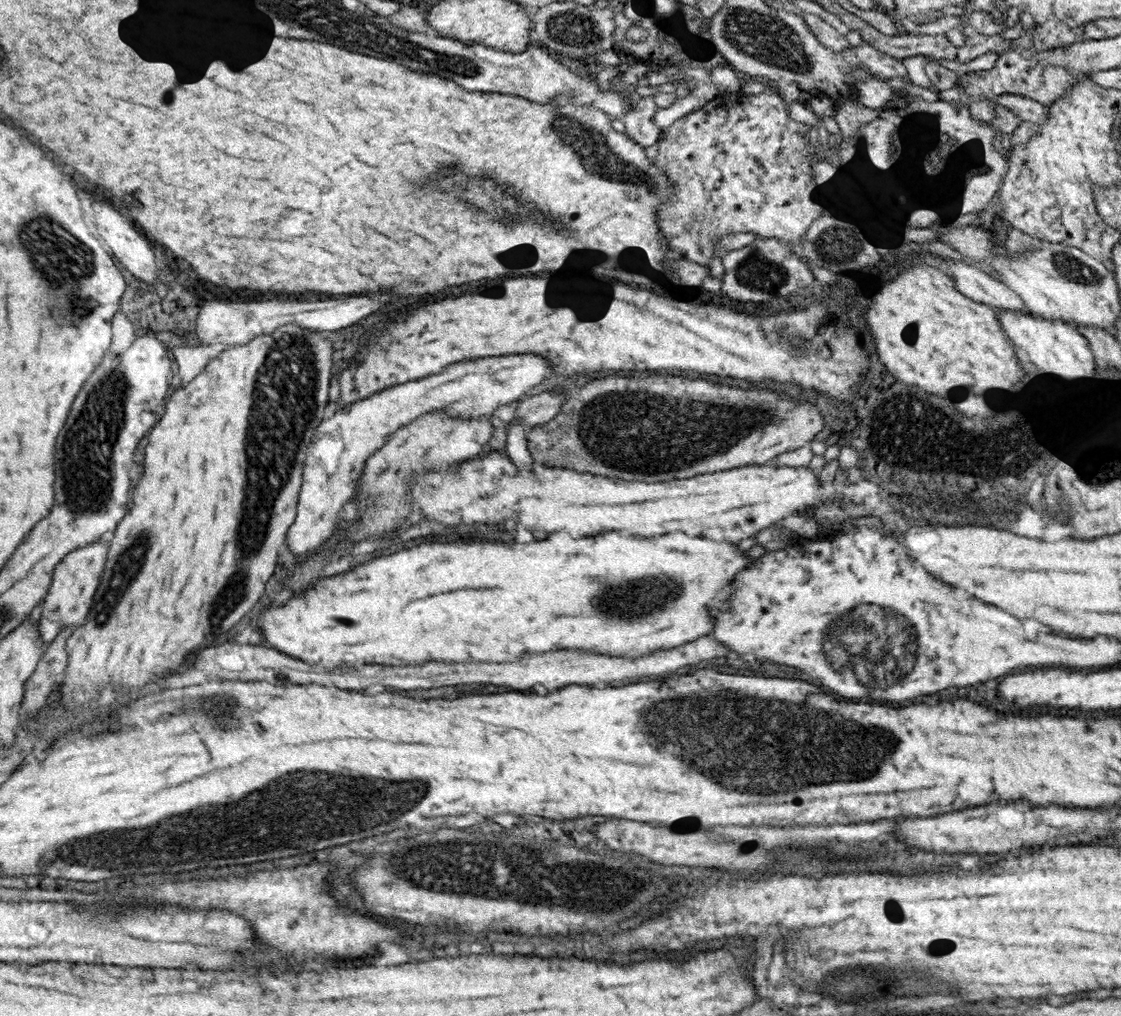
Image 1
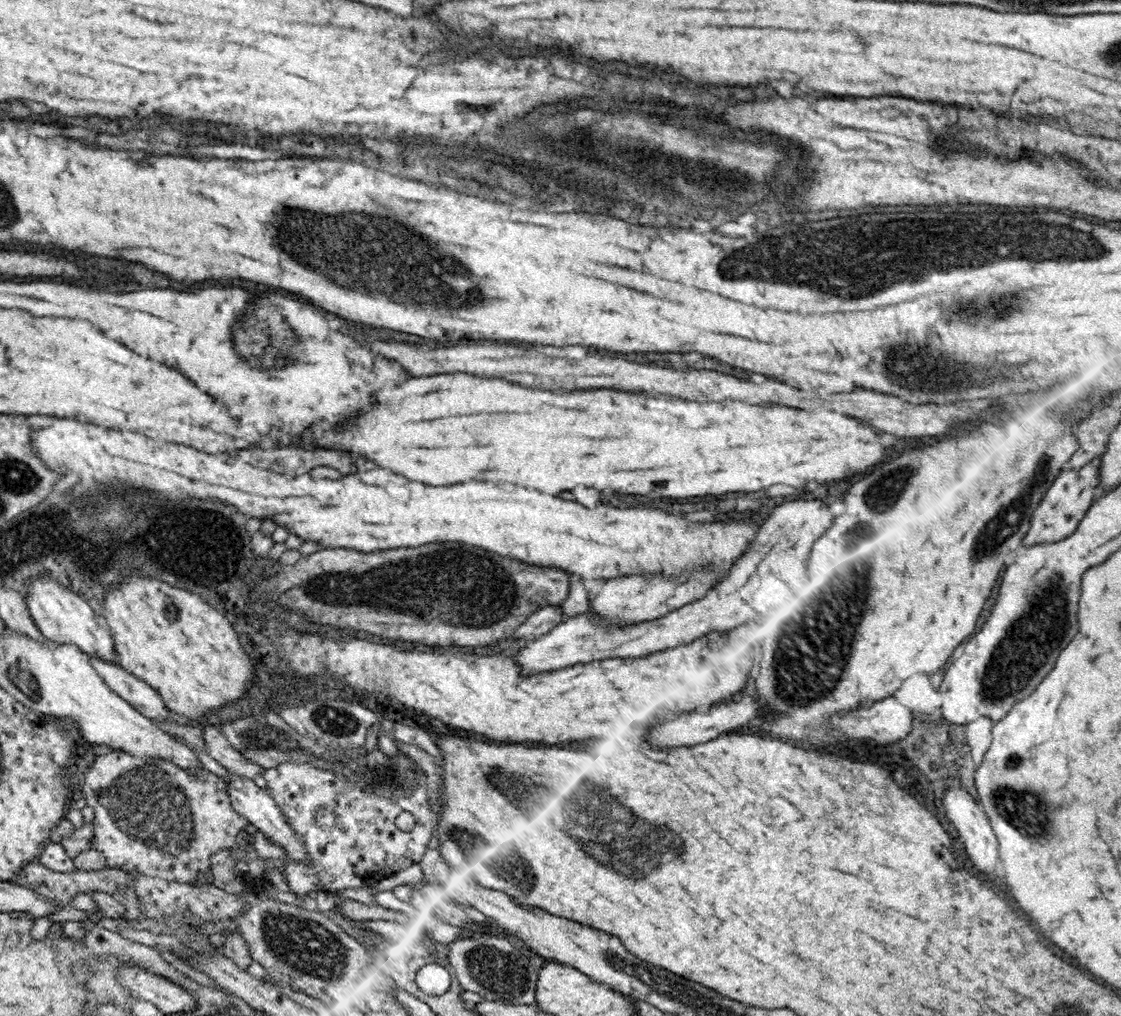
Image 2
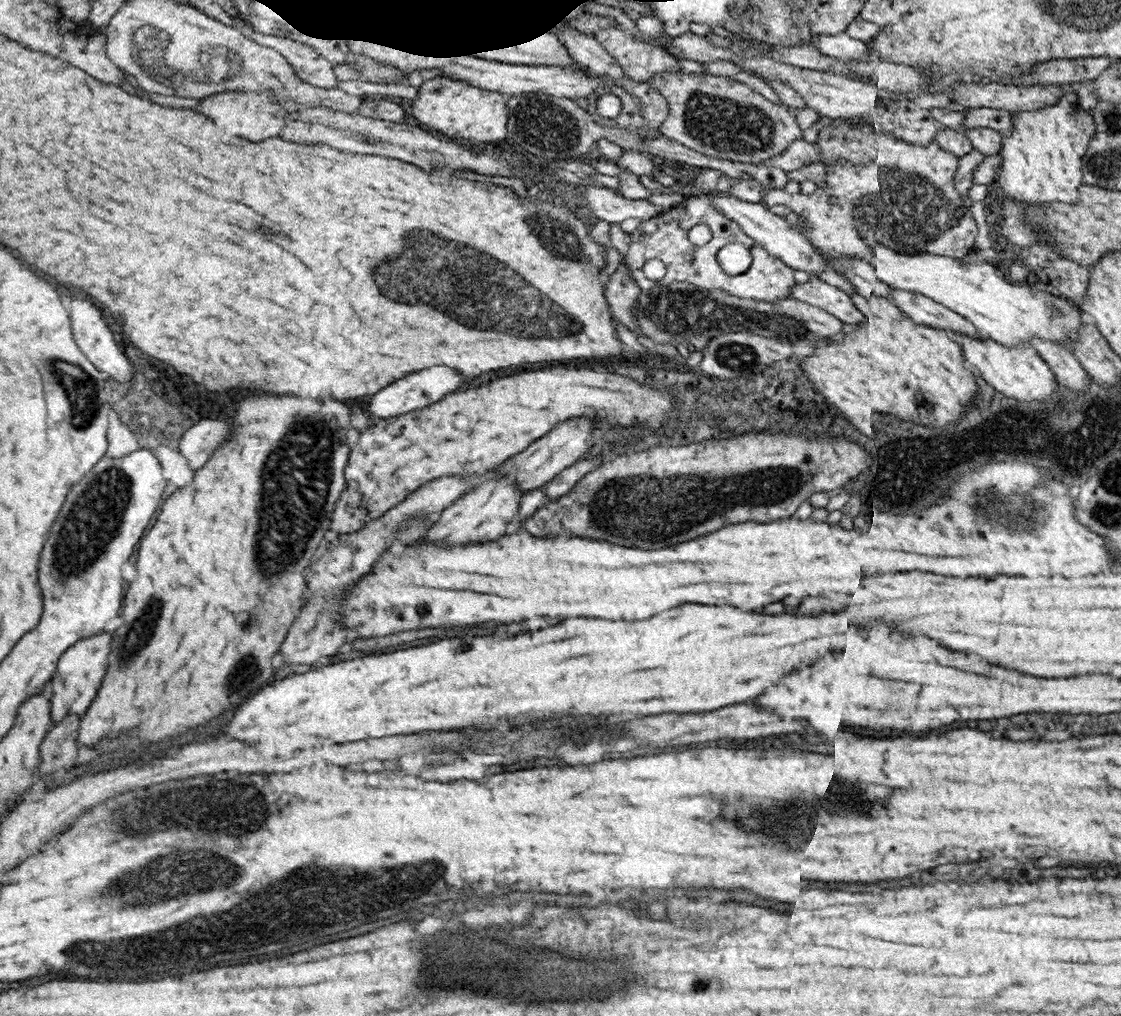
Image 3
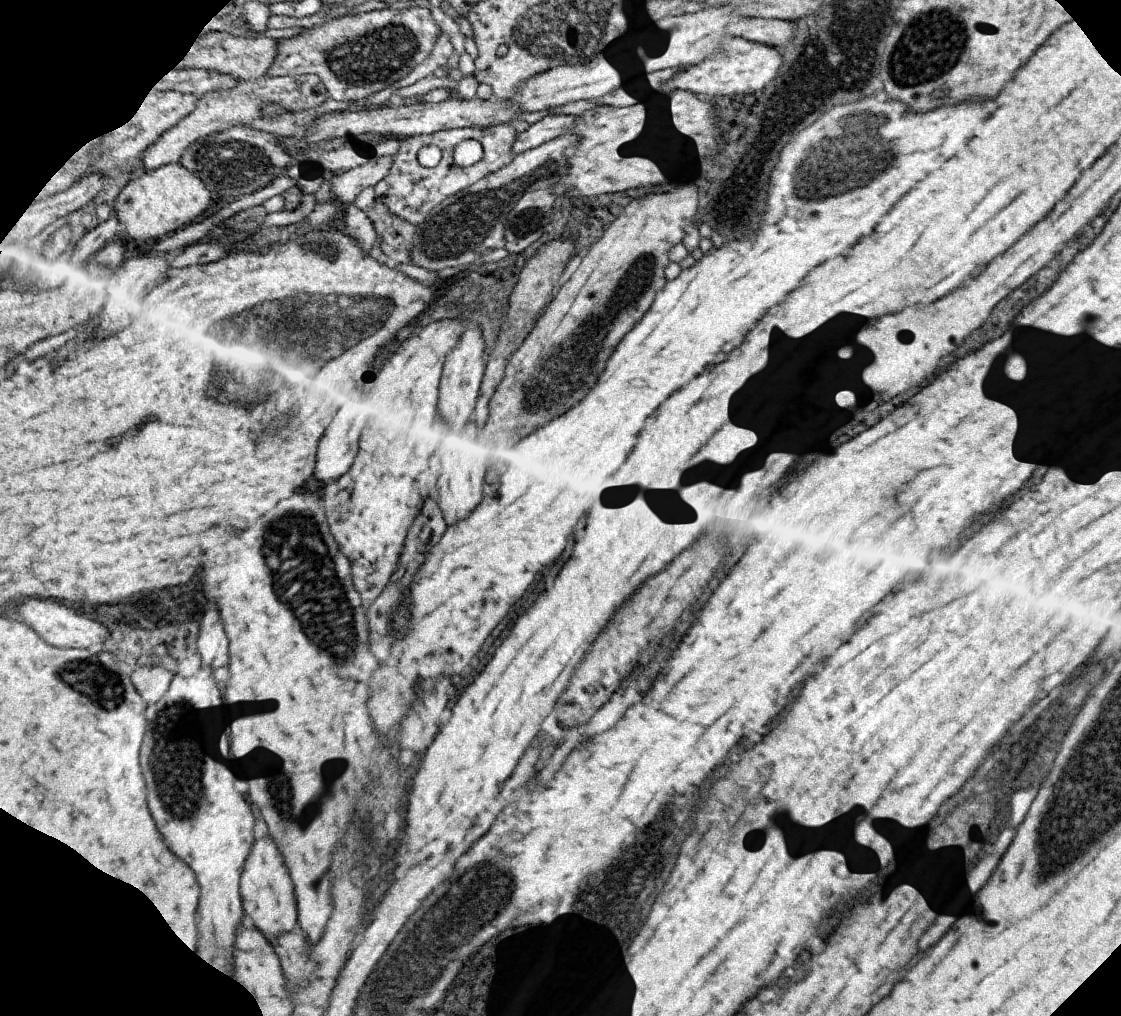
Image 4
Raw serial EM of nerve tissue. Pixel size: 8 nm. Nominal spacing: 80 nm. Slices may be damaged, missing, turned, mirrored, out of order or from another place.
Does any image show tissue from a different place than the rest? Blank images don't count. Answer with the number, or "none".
none

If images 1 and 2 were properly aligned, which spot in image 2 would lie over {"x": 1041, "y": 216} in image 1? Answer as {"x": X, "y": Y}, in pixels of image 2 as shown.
{"x": 45, "y": 739}

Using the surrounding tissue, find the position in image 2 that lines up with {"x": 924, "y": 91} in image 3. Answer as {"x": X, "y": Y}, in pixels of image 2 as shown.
{"x": 116, "y": 923}

